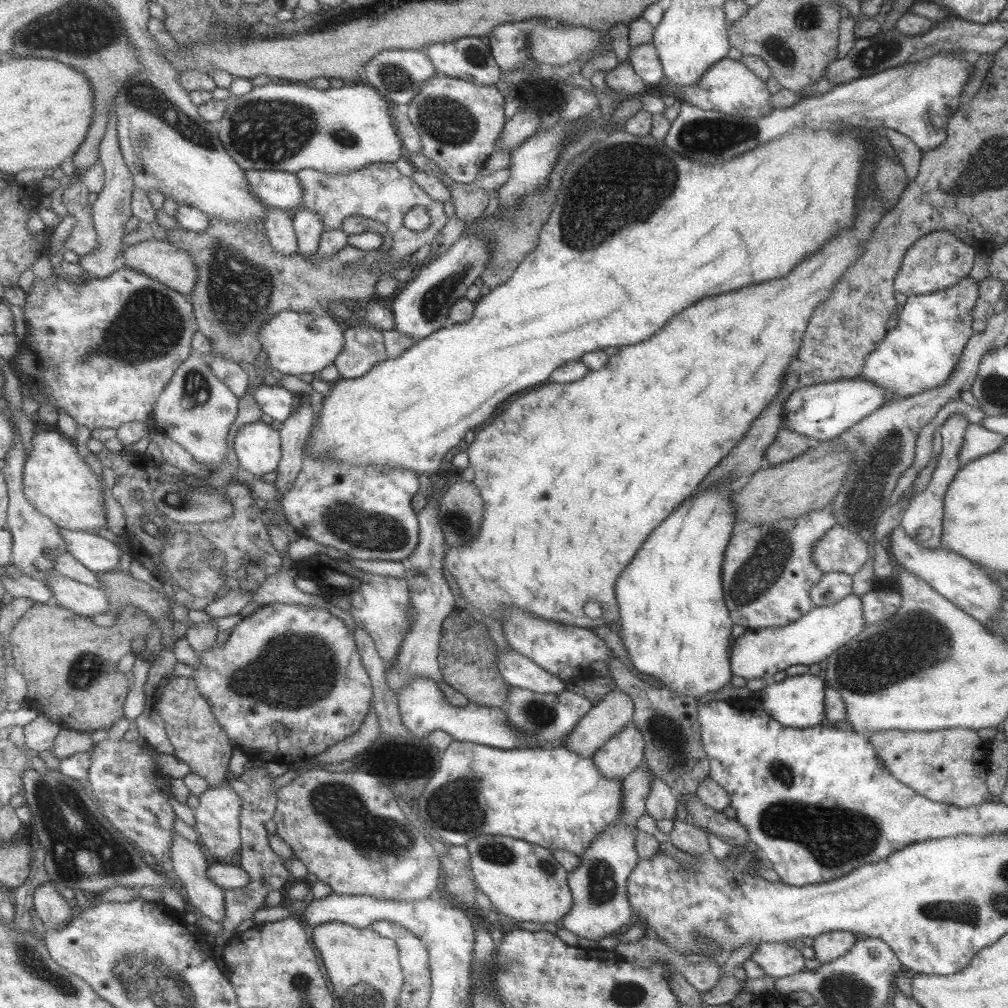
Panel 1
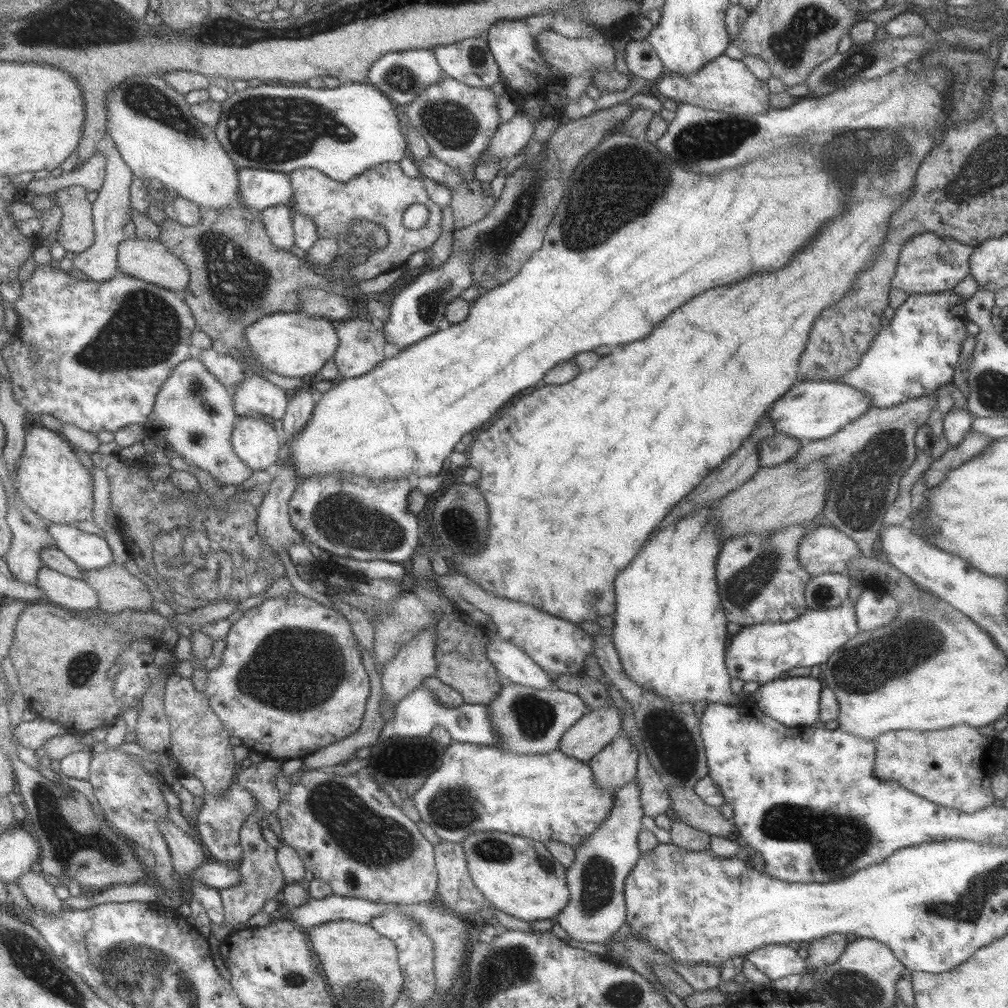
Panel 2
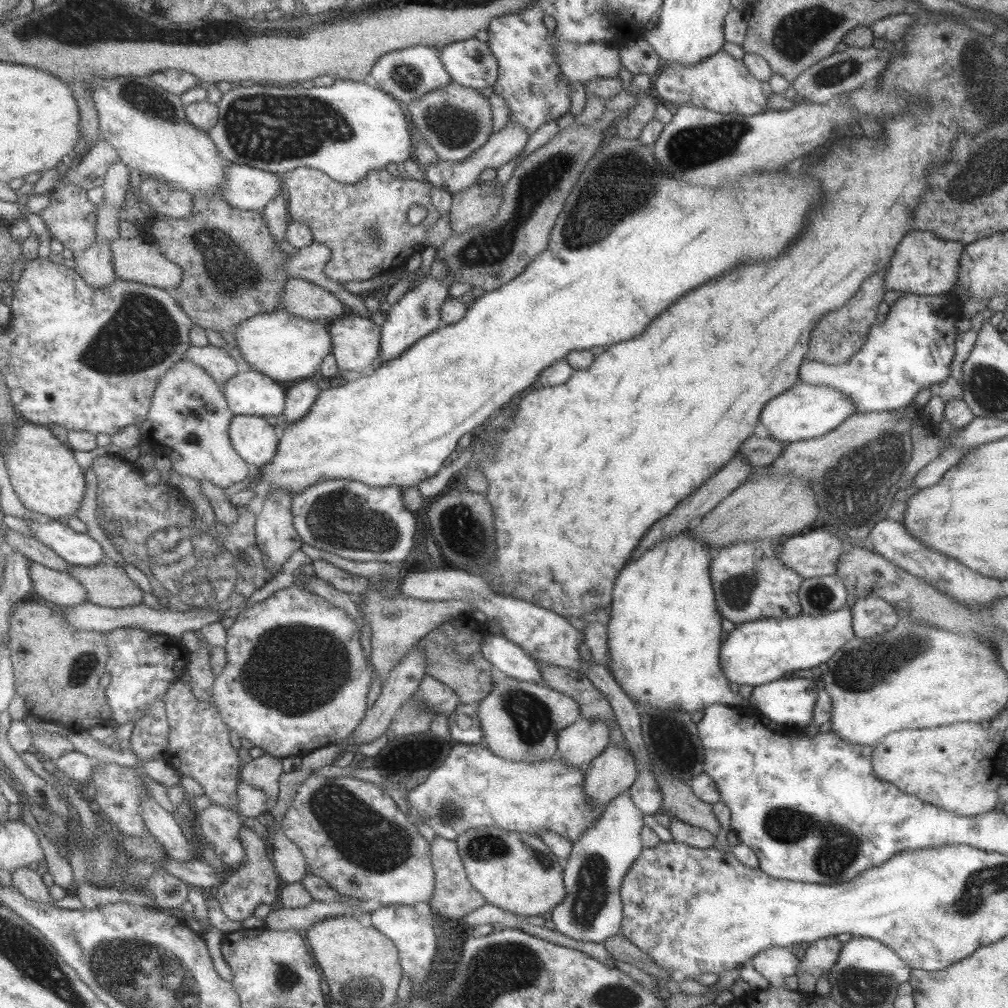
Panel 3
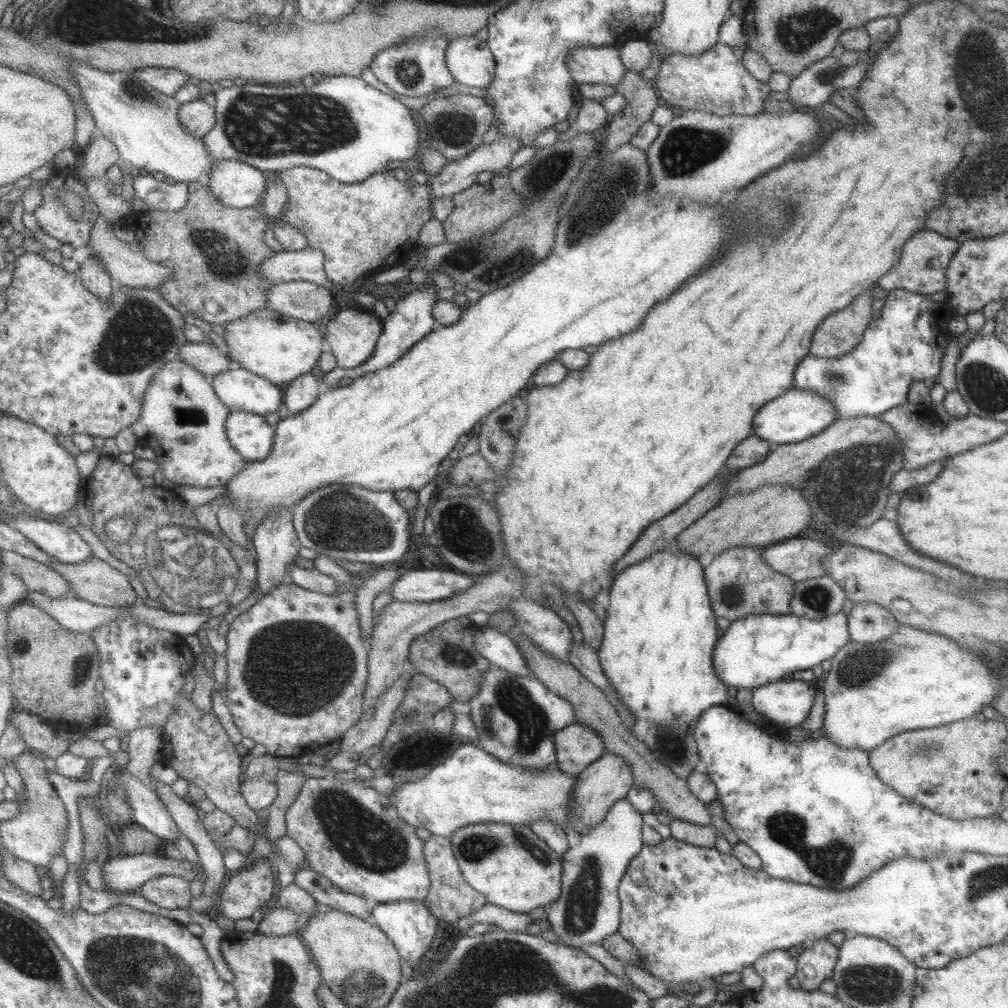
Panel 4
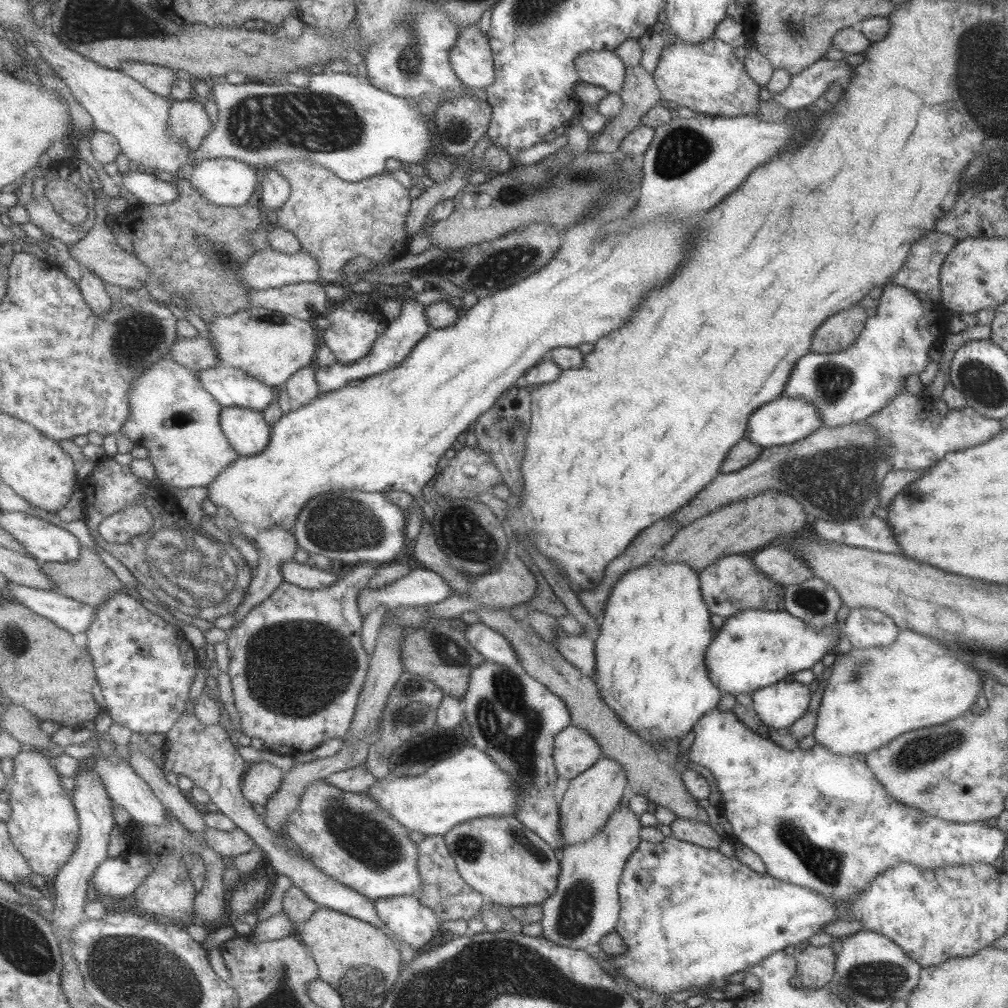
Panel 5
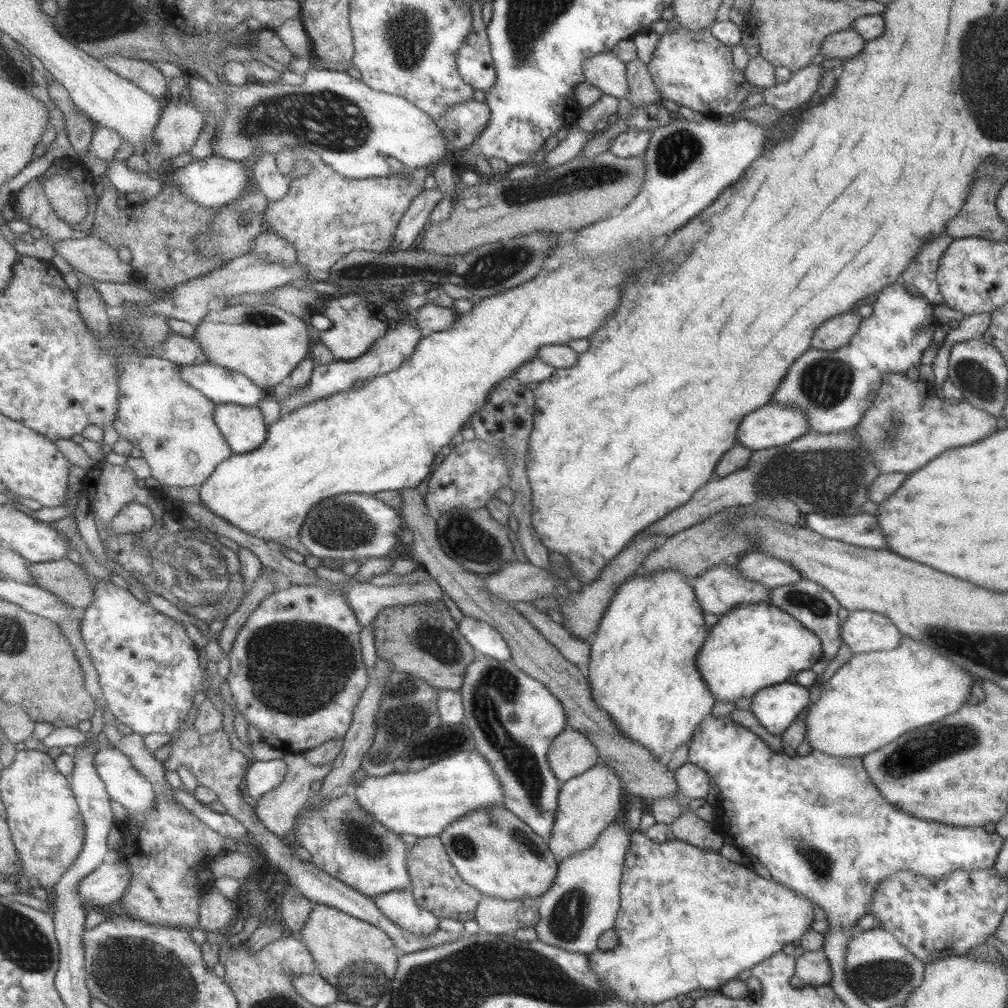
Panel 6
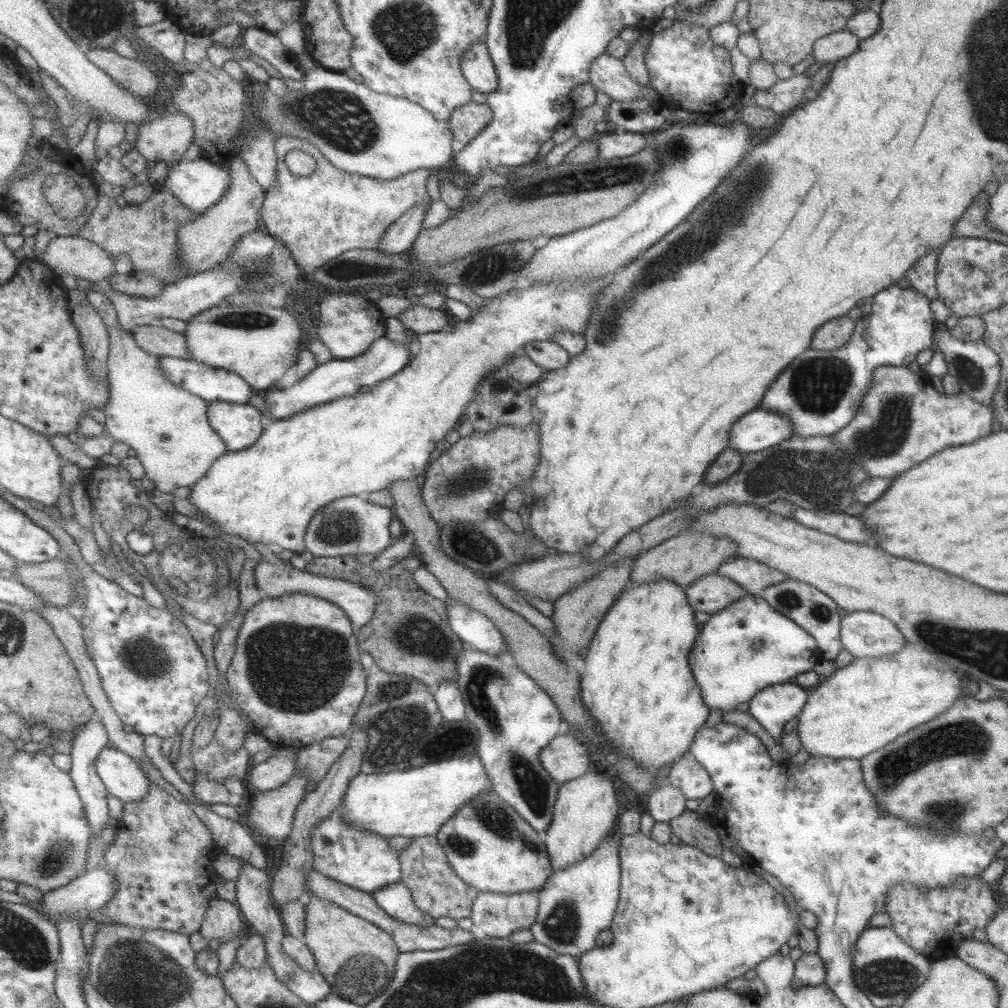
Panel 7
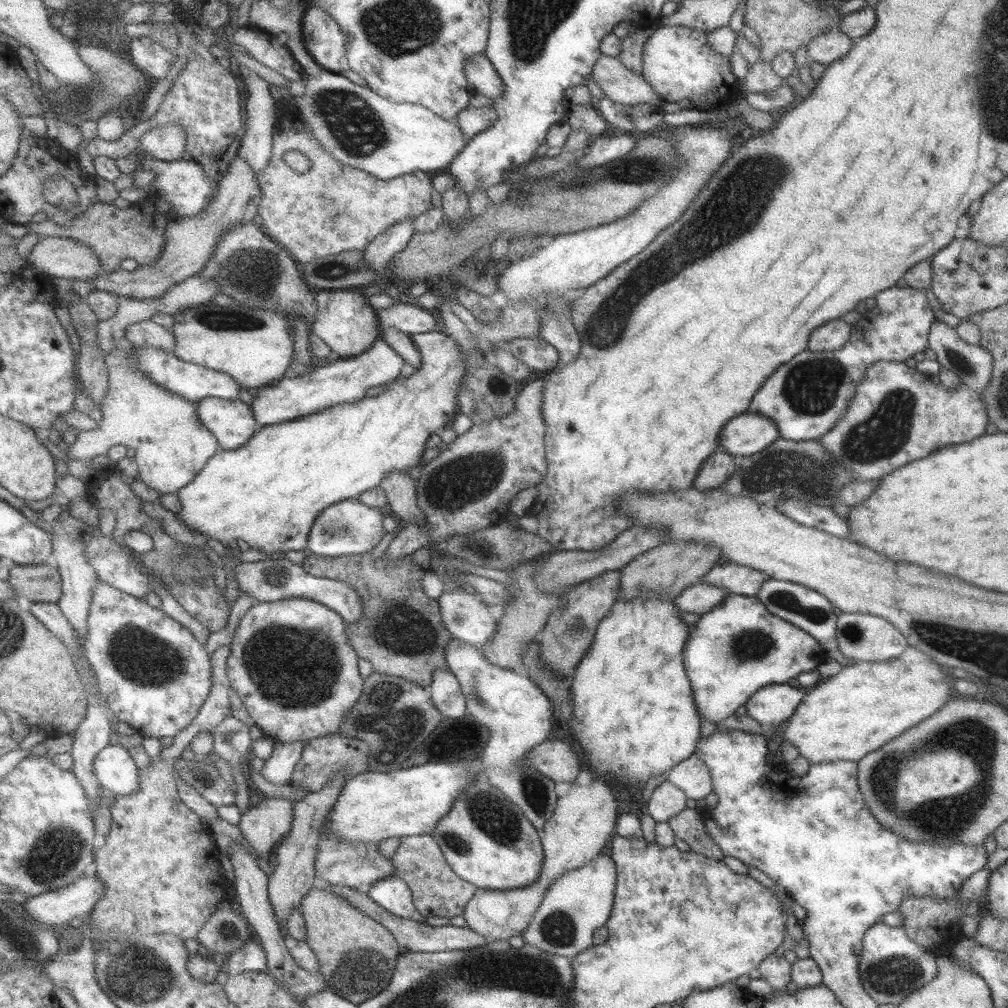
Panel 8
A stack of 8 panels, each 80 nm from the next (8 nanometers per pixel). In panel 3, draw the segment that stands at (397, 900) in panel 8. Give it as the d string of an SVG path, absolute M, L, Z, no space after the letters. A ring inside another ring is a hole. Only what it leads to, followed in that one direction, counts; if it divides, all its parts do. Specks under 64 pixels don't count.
M411 905L380 906L371 913L373 926L377 927L385 936L389 936L400 950L400 959L404 972L415 986L421 986L431 972L431 962L437 952L437 936L434 923L430 916L419 914Z

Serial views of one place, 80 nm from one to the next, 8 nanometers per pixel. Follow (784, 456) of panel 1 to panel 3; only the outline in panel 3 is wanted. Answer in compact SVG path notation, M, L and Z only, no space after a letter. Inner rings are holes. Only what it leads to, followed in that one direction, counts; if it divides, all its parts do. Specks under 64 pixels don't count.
M751 435L739 445L737 454L741 455L753 468L761 468L775 460L779 454L783 454L781 450L785 445L785 442L779 442L769 436L757 438Z

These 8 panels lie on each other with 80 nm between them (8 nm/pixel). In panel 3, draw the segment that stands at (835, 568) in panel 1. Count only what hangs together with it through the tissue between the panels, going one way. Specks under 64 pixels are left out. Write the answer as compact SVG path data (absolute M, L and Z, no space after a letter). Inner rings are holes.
M823 528L807 530L786 537L776 548L776 558L783 566L796 572L801 578L817 578L833 575L835 561L853 542L841 541Z

